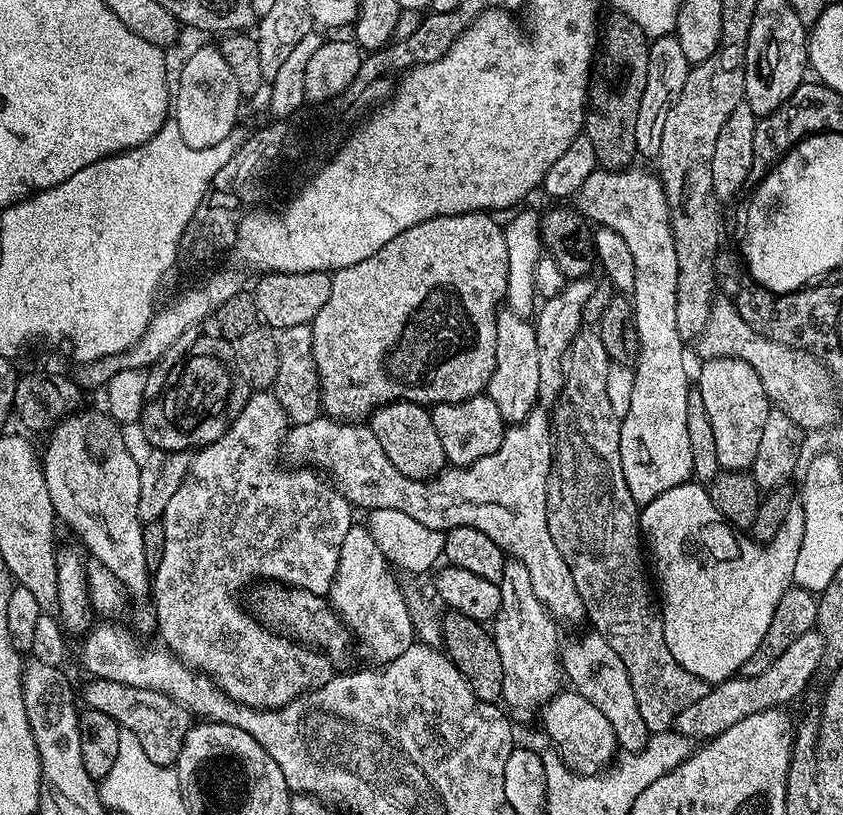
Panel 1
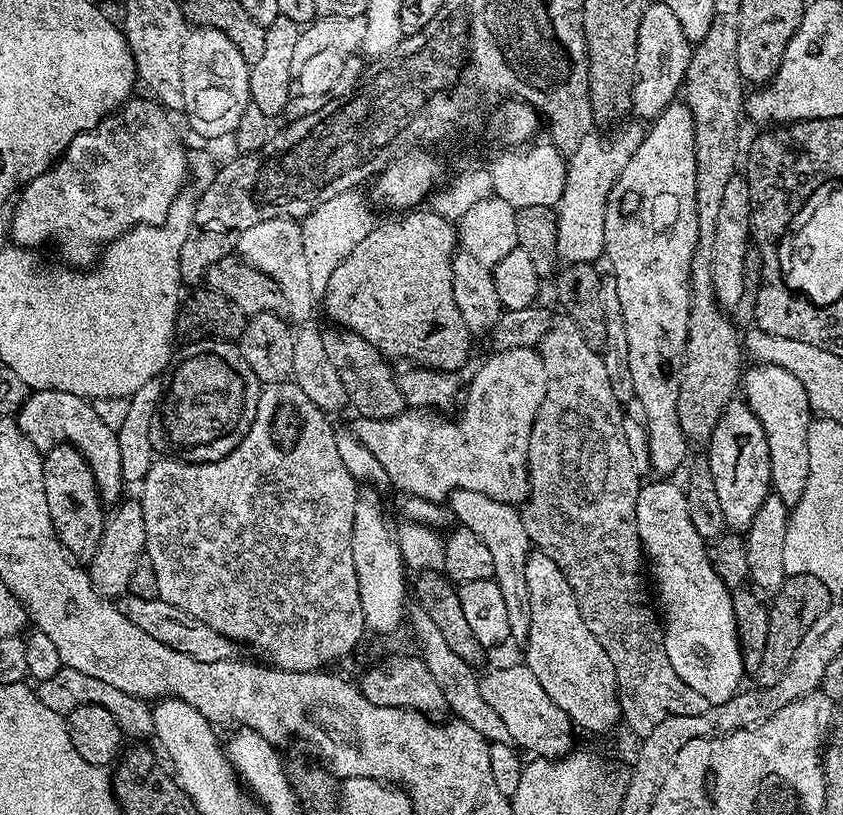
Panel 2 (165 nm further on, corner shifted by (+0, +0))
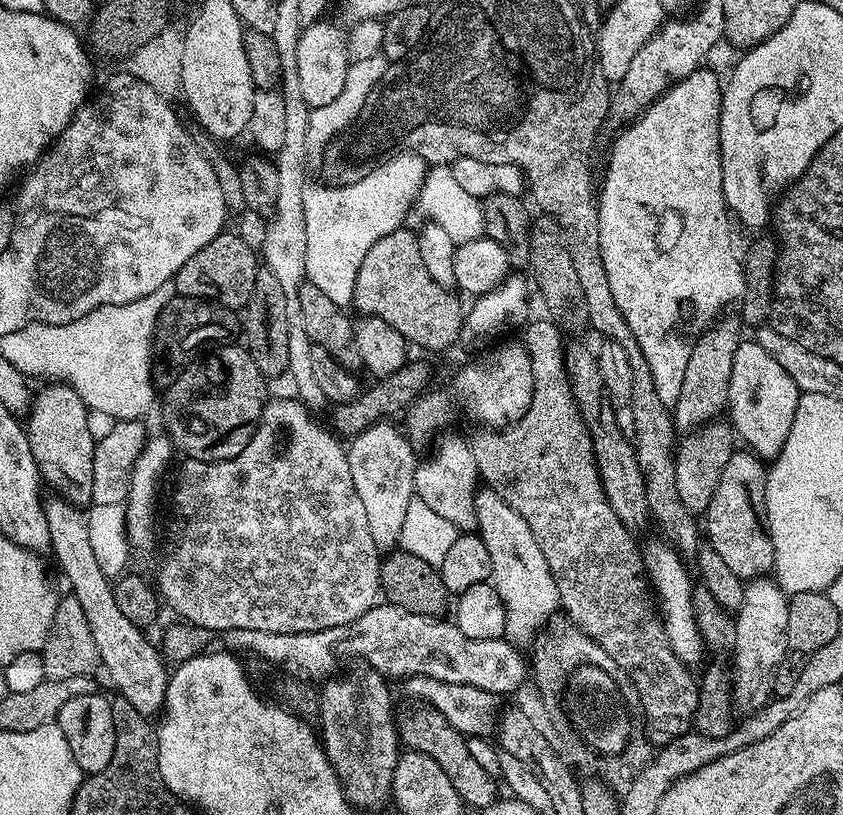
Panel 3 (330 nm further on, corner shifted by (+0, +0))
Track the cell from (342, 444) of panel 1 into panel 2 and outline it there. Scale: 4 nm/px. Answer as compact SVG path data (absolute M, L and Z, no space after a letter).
M514 348L504 351L493 351L493 356L481 366L476 372L476 377L472 381L467 381L466 391L462 396L462 404L464 400L464 409L460 412L460 417L457 420L436 420L437 413L432 410L405 410L390 417L388 420L366 420L363 418L357 419L357 424L354 424L354 431L362 442L378 458L382 466L385 467L389 474L389 482L393 489L401 488L401 493L409 496L417 496L418 498L426 498L427 500L435 500L444 502L451 497L453 492L458 489L474 490L478 494L486 494L490 498L494 498L503 504L511 504L513 506L523 505L528 498L528 451L530 450L530 430L532 423L536 417L538 406L542 406L542 398L546 398L546 366L542 362L539 351L533 348Z

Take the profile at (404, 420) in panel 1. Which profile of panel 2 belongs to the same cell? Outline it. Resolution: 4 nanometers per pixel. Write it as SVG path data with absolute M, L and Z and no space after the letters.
M334 326L334 334L322 331L322 346L326 346L326 358L330 358L334 370L338 370L338 378L342 378L342 386L346 386L349 405L353 409L356 407L363 419L388 420L405 411L402 390L396 381L397 373L392 372L393 365L369 340L362 338L357 332Z

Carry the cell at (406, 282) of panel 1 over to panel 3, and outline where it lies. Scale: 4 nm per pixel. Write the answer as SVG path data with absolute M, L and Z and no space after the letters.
M403 226L394 229L384 238L379 238L378 242L366 252L366 258L362 258L362 266L354 282L354 298L351 303L357 308L357 313L382 318L382 322L398 334L402 334L409 345L417 344L428 352L440 352L459 341L460 331L464 325L465 309L460 308L461 297L455 291L443 288L430 276L430 271L422 260L422 252L419 250L418 235L409 228Z

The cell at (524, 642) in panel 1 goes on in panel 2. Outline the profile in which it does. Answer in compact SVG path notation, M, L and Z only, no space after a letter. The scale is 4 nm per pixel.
M458 489L450 497L450 507L463 527L474 530L494 557L494 579L506 598L506 618L510 624L509 637L527 641L530 630L530 598L526 590L526 562L530 555L530 541L526 534L524 517L511 504L503 504L474 490Z

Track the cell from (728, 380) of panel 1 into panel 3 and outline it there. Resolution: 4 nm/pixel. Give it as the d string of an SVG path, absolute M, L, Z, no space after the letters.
M733 451L730 462L726 462L726 470L722 470L722 478L718 478L718 486L714 489L714 498L710 498L706 519L707 543L740 581L747 582L773 571L774 550L758 511L764 507L766 464L755 452L743 451Z

